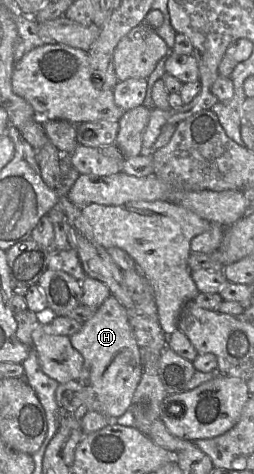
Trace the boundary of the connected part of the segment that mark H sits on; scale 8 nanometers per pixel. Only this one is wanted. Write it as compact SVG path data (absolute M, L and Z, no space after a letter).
M112 294L97 309L81 330L70 336L72 346L84 358L79 382L87 390L85 410L107 416L112 422L130 409L134 392L142 376L141 347L129 324L128 310Z

